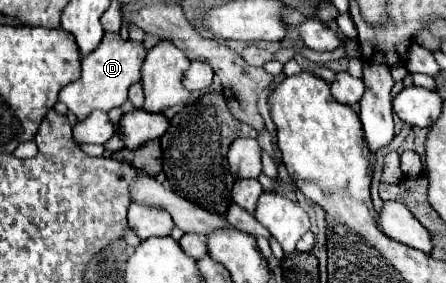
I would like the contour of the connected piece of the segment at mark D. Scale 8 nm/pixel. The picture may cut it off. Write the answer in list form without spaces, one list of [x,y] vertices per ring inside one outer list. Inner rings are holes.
[[[106,33],[102,43],[96,47],[96,51],[82,57],[82,77],[76,79],[74,83],[68,83],[64,89],[60,89],[58,101],[62,101],[68,107],[68,111],[76,115],[78,121],[88,117],[96,109],[108,113],[110,109],[120,107],[128,99],[130,85],[142,79],[140,69],[142,69],[144,57],[146,57],[144,45],[122,41],[120,35]]]

